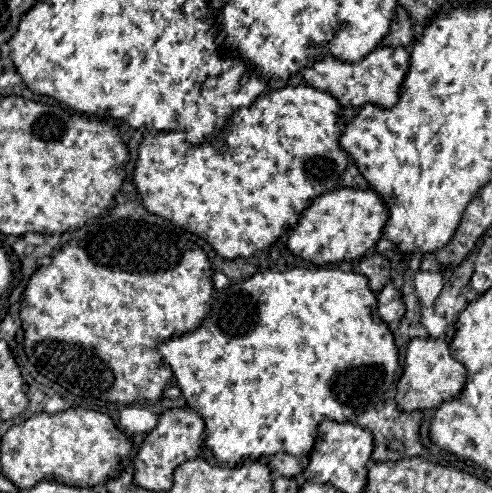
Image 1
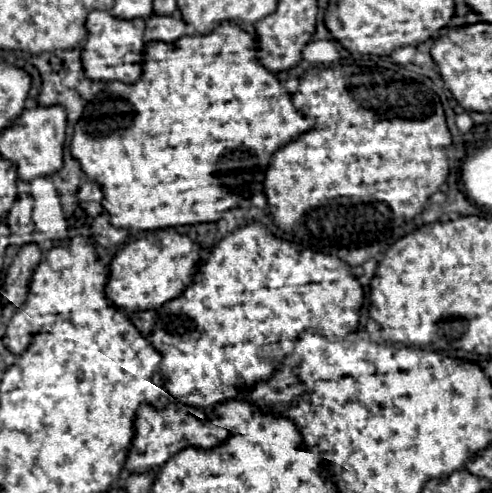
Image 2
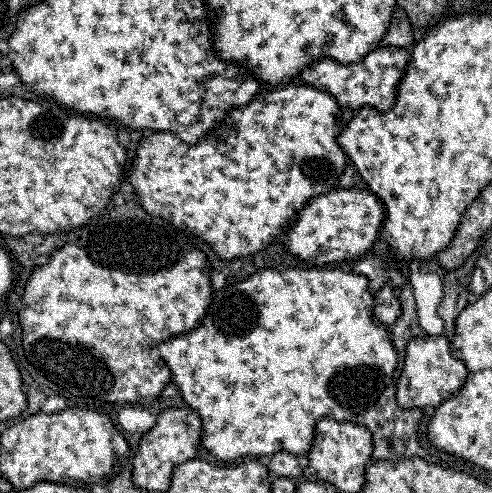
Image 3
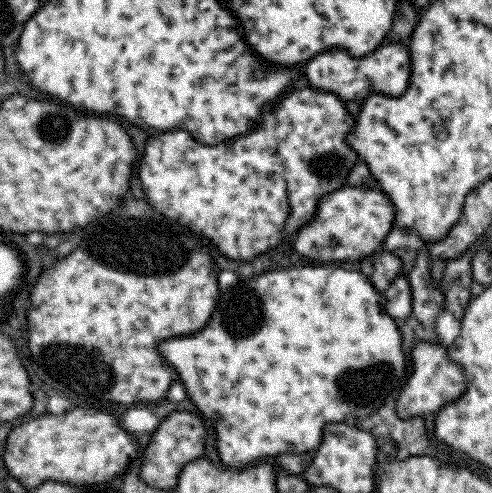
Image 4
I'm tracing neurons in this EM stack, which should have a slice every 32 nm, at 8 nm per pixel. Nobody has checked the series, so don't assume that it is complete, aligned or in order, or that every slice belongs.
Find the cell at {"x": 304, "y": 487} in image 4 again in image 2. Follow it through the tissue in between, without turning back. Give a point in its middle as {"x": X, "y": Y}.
{"x": 165, "y": 3}

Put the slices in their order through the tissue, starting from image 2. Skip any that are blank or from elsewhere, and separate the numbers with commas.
2, 3, 1, 4

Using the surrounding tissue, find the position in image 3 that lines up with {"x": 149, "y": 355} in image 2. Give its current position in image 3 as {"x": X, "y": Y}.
{"x": 347, "y": 144}

